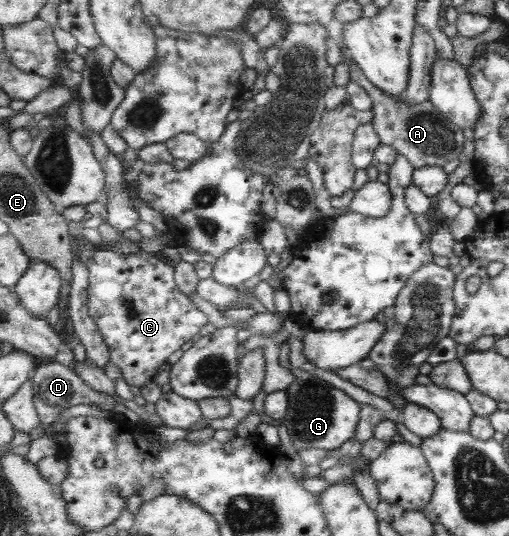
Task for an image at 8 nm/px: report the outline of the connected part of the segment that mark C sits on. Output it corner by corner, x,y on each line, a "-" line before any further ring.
98,249
88,261
90,267
90,314
98,324
106,343
112,349
112,362
122,371
130,385
141,389
154,381
160,374
160,368
195,342
196,337
210,320
202,312
194,300
190,300
176,284
176,268
160,260
155,253
140,251
138,253
114,252
114,250

